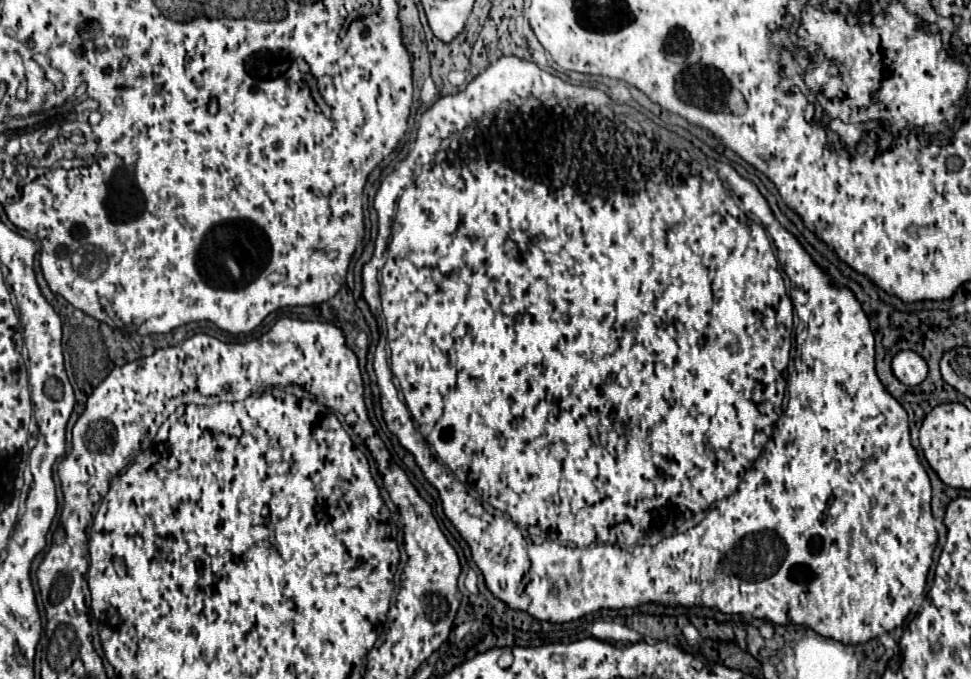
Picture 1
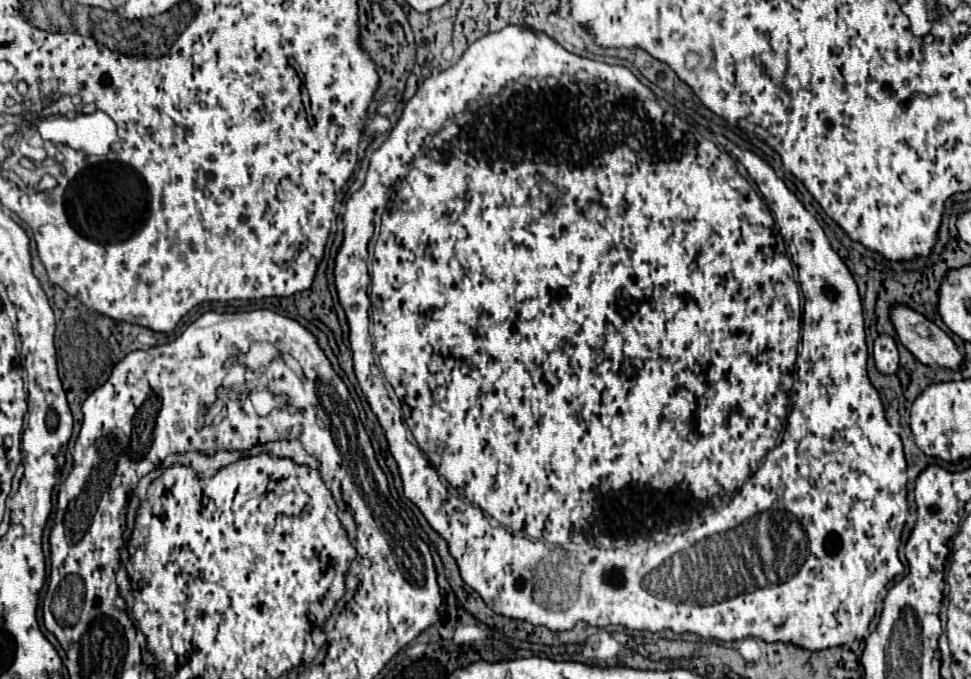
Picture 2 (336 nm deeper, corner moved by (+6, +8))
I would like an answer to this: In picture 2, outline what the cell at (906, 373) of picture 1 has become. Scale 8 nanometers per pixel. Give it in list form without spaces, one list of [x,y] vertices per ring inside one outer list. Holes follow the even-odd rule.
[[[880,335],[874,341],[874,359],[880,373],[894,373],[898,369],[898,349],[896,341],[888,335]]]

